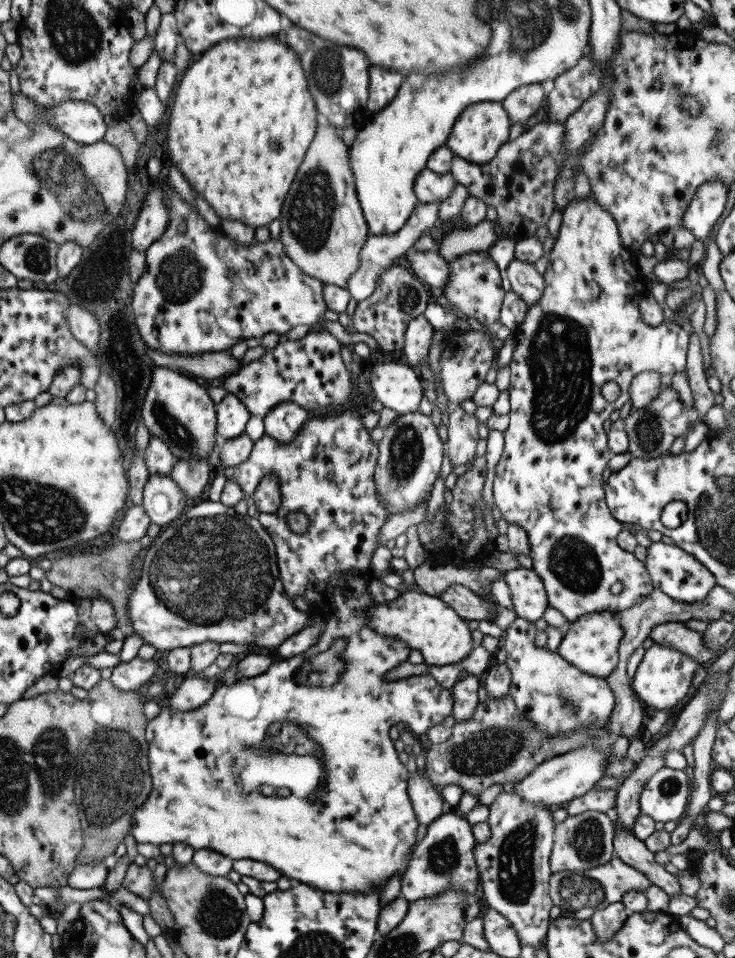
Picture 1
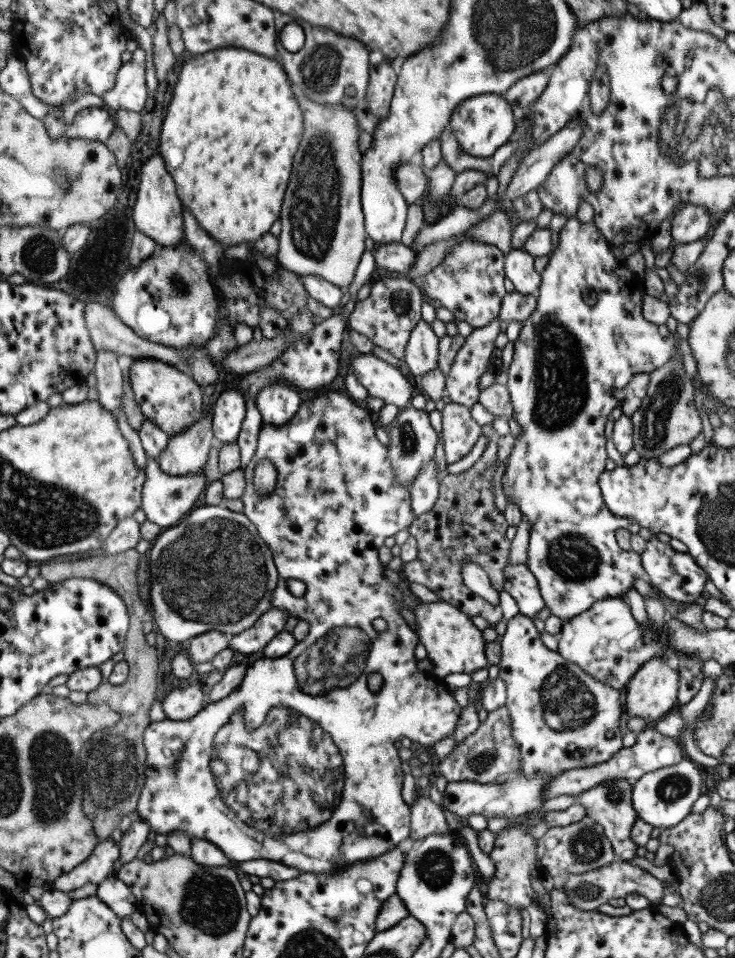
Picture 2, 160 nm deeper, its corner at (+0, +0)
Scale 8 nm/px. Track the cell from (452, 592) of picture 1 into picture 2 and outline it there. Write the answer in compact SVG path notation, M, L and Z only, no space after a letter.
M489 436L481 456L467 469L460 474L448 474L439 480L440 488L436 502L432 504L427 512L420 514L407 528L408 534L415 539L417 547L417 558L411 562L403 563L403 576L408 582L417 582L425 588L432 590L441 601L453 605L459 612L467 617L480 616L492 626L503 622L500 606L489 604L480 596L473 594L463 583L460 576L465 562L478 564L486 573L493 587L493 590L501 592L504 581L502 568L509 558L510 540L505 537L505 529L508 524L501 512L493 503L493 495L489 489L492 485L492 475L496 469L496 440L497 436Z

